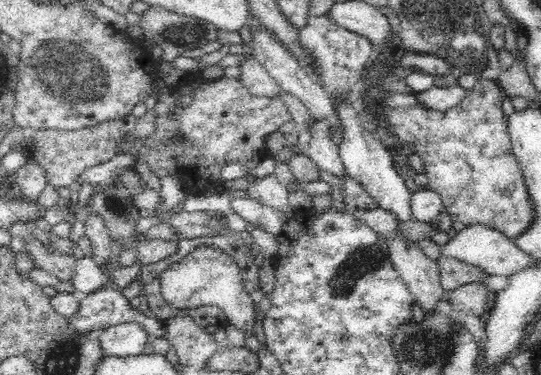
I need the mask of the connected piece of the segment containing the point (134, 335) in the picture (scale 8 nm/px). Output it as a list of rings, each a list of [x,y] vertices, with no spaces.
[[[125,322],[115,324],[100,332],[100,344],[105,356],[120,356],[125,359],[126,356],[138,356],[142,354],[149,334],[138,322]]]

